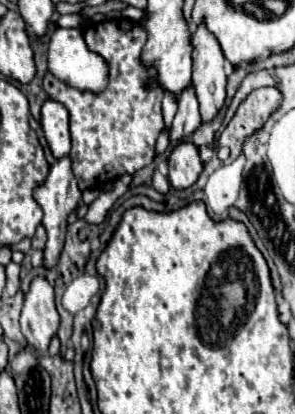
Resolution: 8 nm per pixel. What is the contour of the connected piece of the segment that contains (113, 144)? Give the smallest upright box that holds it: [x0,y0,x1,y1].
[43,19,165,191]

